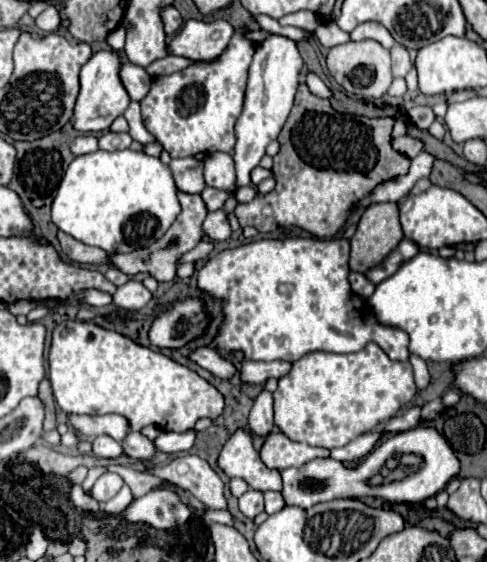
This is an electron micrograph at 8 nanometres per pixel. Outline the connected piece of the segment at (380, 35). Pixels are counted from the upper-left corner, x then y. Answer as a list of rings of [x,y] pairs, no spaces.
[[[370,21],[370,23],[362,23],[358,25],[352,33],[350,33],[352,41],[362,41],[362,39],[374,39],[378,43],[382,43],[384,47],[392,47],[396,41],[394,37],[388,33],[388,29],[384,29],[384,25],[376,23],[376,21]]]

